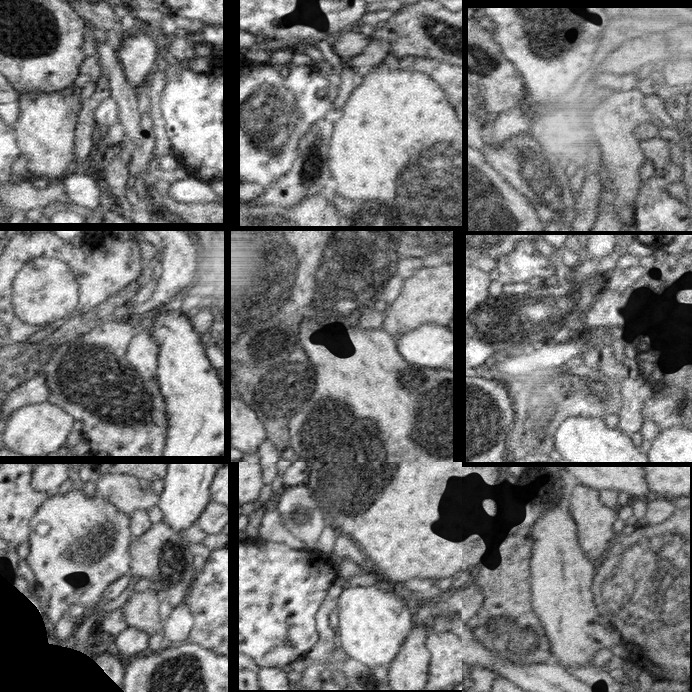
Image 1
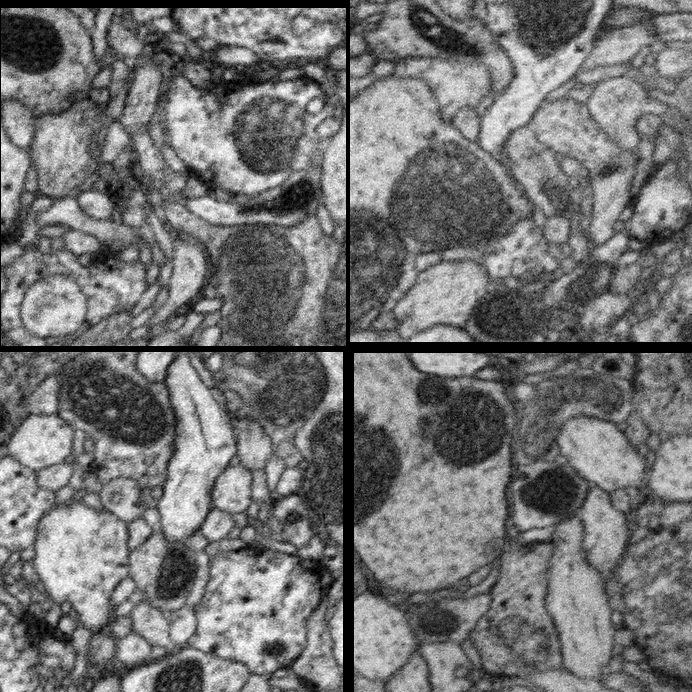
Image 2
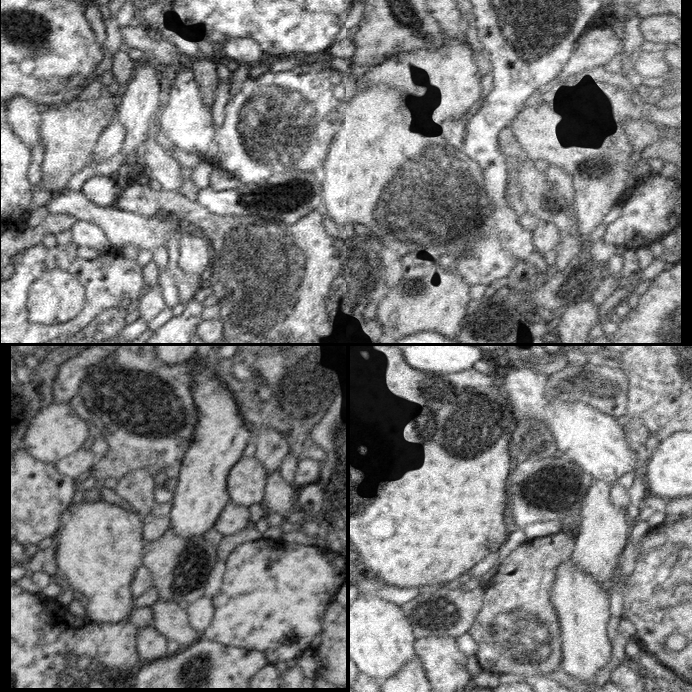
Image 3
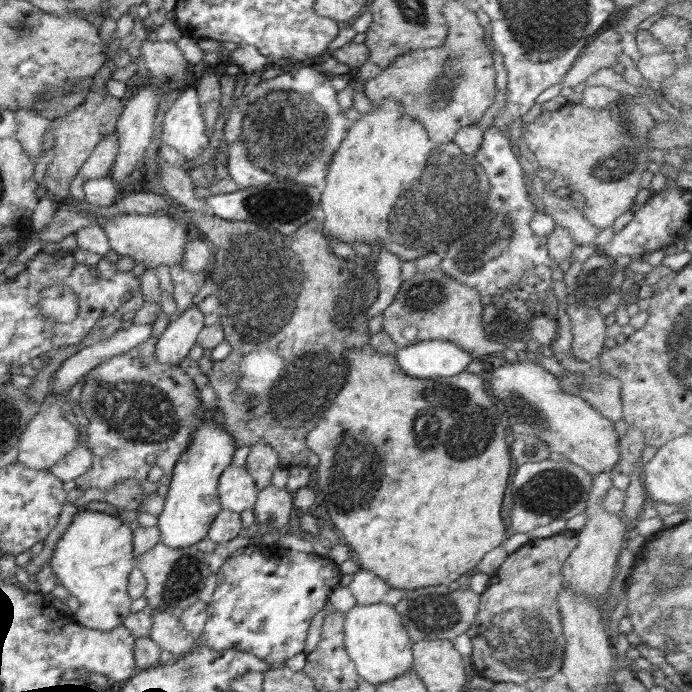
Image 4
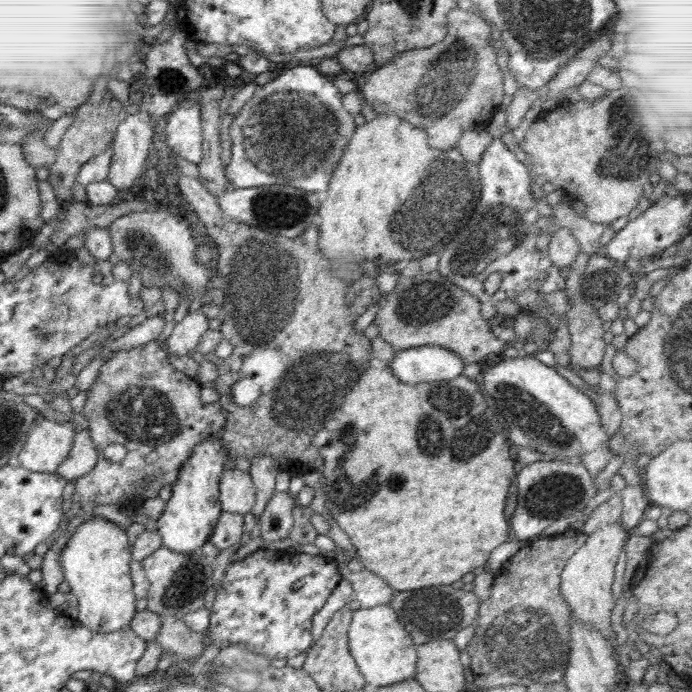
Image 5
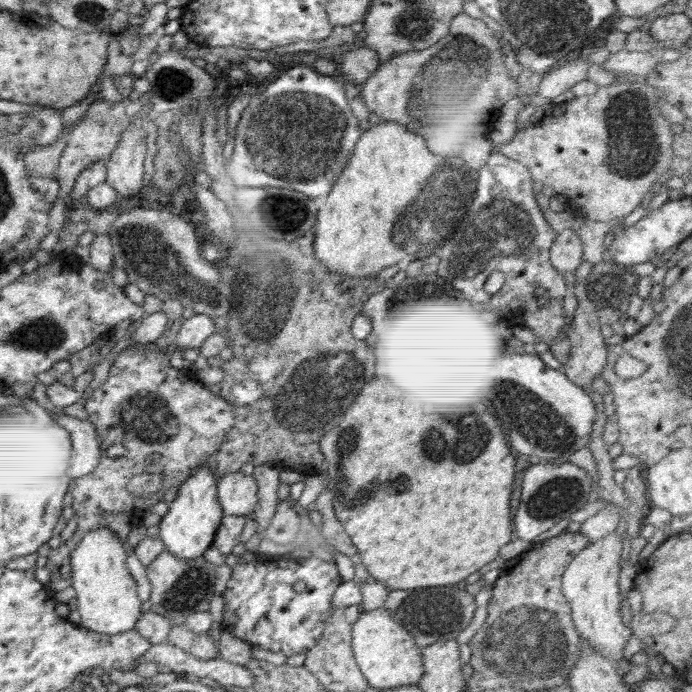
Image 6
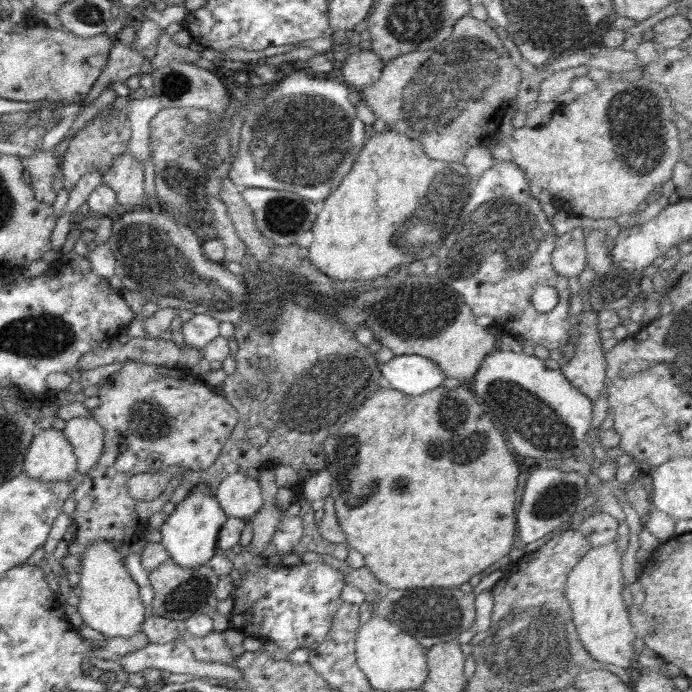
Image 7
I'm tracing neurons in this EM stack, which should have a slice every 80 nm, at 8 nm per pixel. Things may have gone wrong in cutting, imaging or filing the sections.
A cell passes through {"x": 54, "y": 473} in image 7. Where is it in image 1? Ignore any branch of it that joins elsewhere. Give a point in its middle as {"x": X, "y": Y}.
{"x": 37, "y": 430}

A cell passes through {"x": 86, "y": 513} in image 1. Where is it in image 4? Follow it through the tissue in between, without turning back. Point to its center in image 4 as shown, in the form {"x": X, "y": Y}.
{"x": 93, "y": 559}

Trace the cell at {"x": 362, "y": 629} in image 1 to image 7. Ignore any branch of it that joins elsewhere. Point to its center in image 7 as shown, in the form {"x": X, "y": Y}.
{"x": 393, "y": 662}

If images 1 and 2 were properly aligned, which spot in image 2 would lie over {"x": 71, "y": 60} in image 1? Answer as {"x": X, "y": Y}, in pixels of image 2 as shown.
{"x": 79, "y": 76}

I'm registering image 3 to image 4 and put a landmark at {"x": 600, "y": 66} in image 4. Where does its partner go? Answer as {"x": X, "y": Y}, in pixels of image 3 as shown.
{"x": 589, "y": 63}

